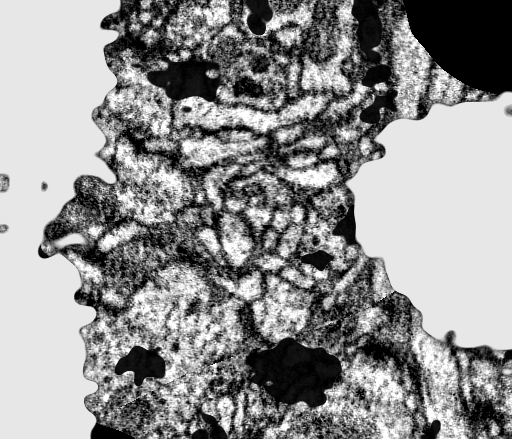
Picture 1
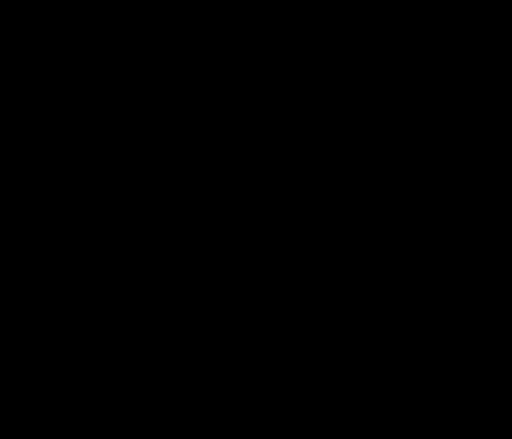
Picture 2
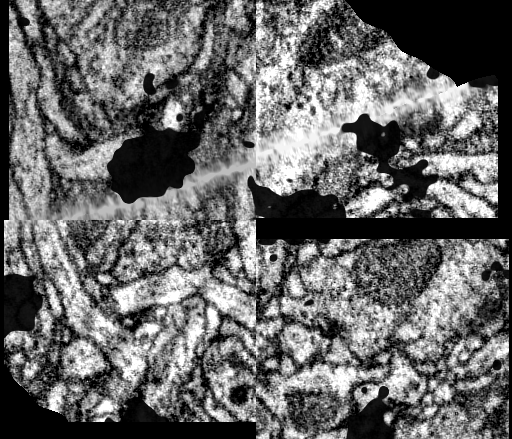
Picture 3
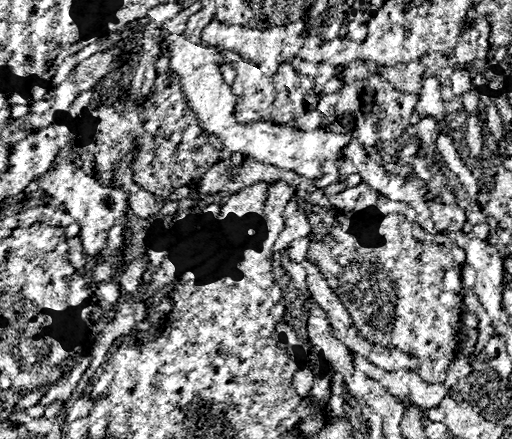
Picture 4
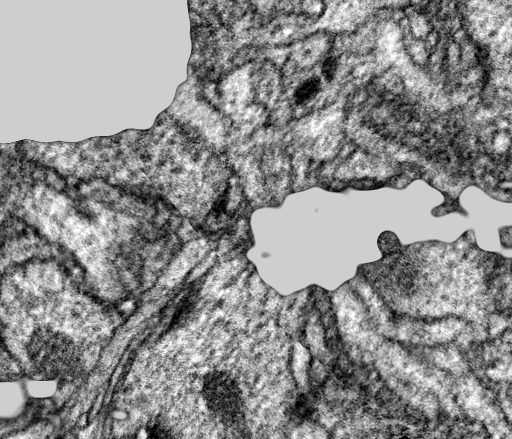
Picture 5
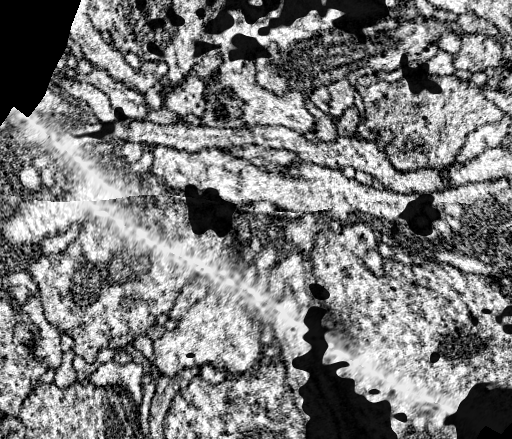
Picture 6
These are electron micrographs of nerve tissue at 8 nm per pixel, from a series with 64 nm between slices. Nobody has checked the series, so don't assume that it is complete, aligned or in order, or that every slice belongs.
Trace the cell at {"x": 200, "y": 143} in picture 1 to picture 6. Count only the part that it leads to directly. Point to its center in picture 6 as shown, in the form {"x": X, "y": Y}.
{"x": 343, "y": 97}

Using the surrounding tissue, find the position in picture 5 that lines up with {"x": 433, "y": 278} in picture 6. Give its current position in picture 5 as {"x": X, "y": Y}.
{"x": 270, "y": 340}

